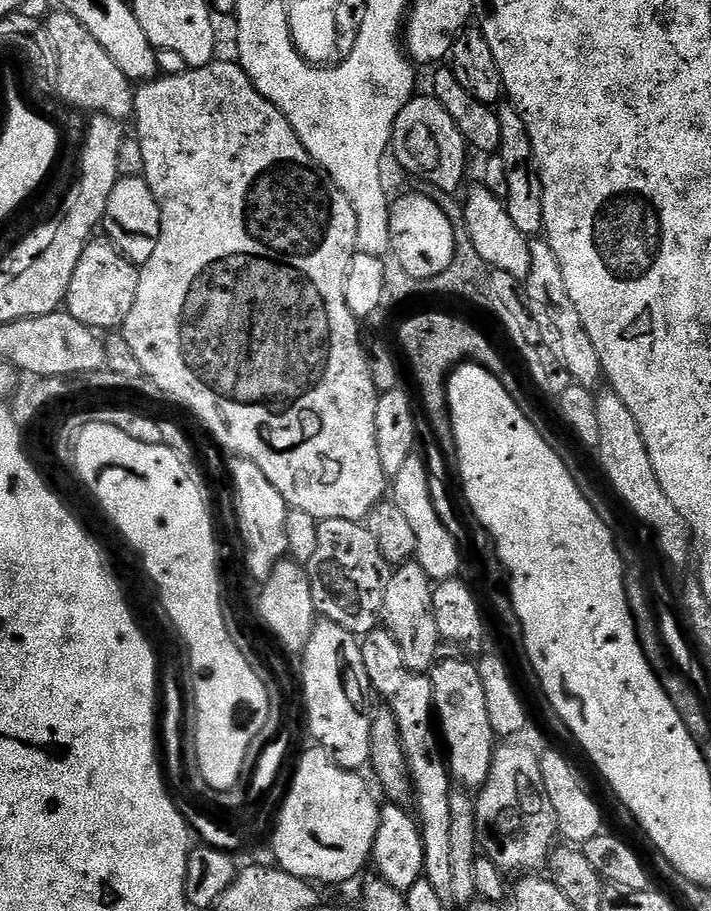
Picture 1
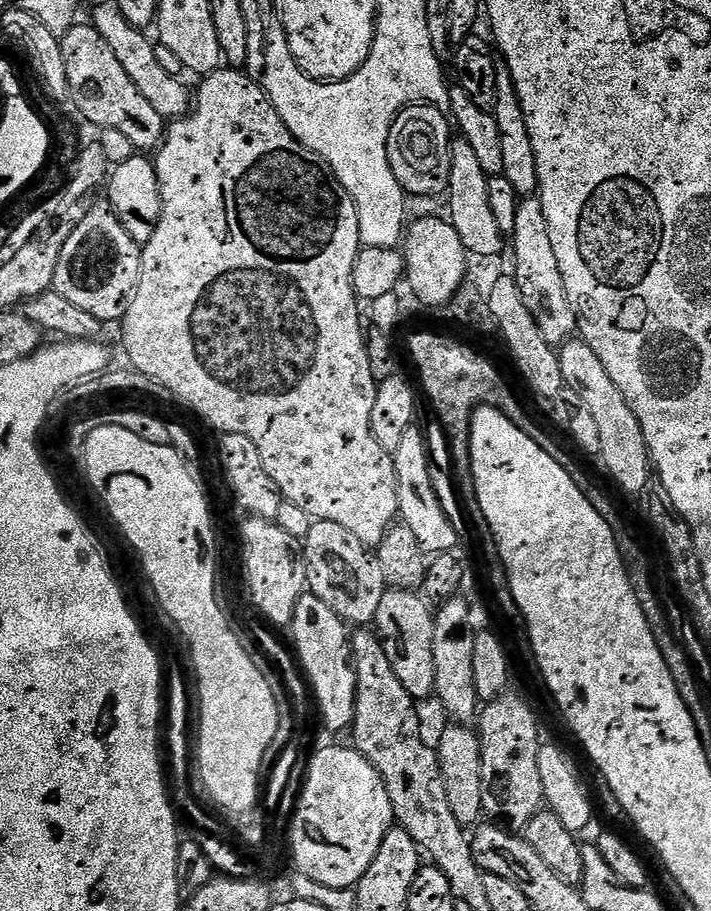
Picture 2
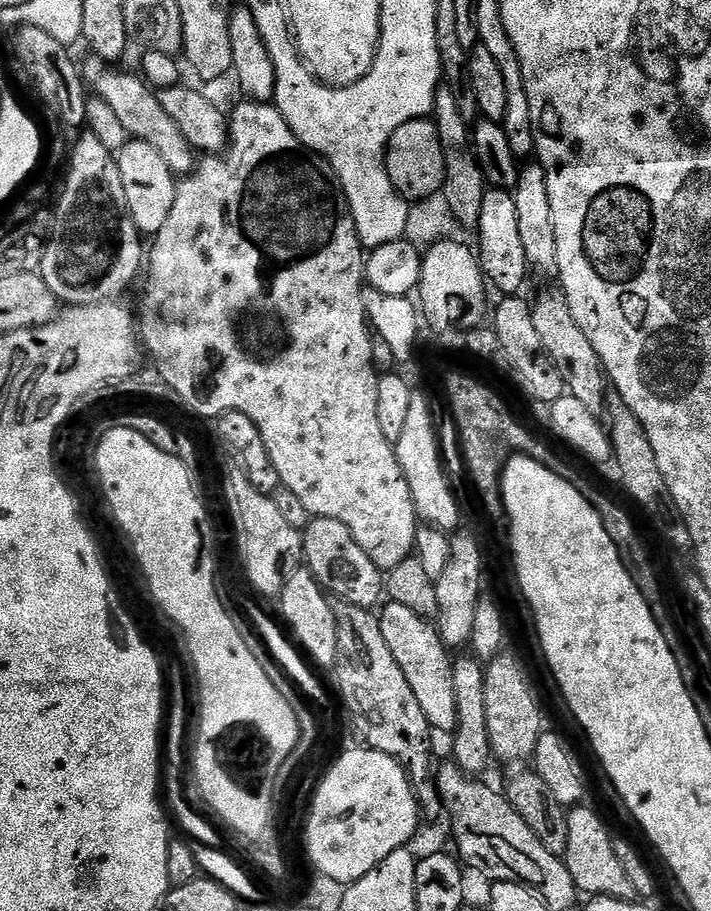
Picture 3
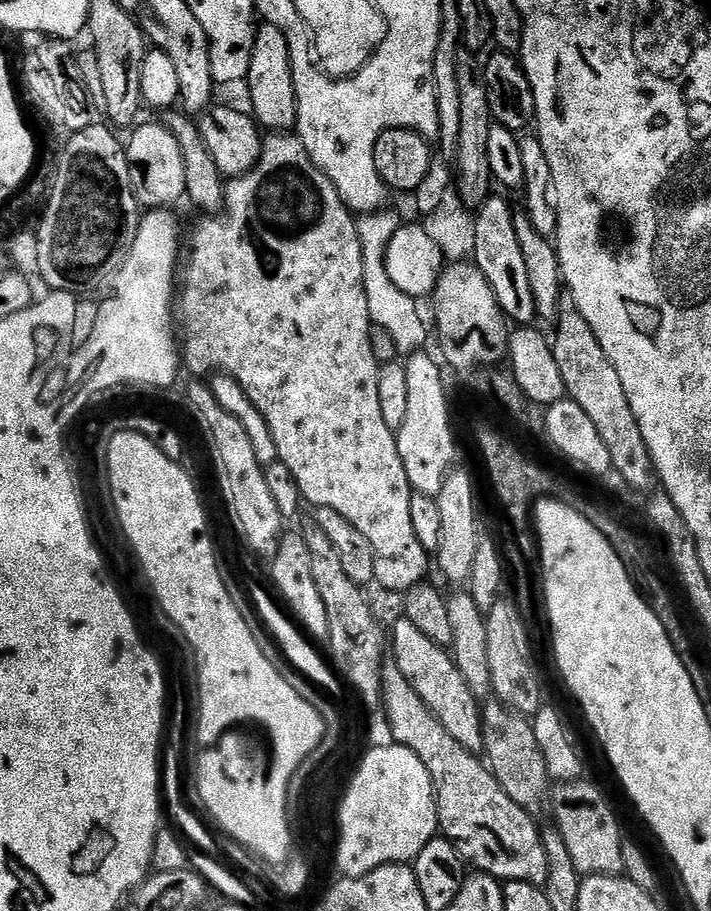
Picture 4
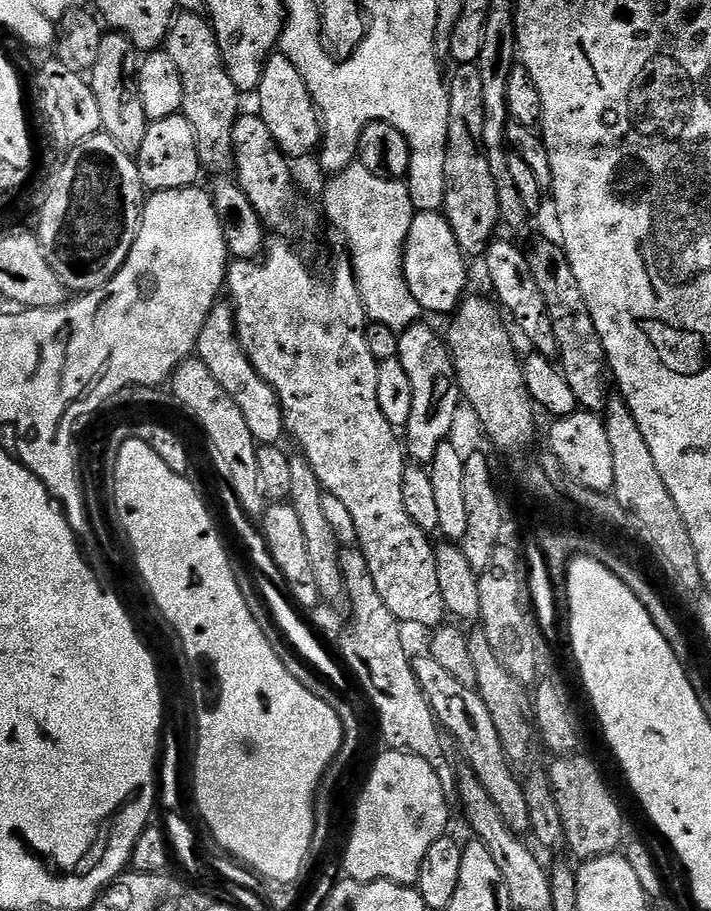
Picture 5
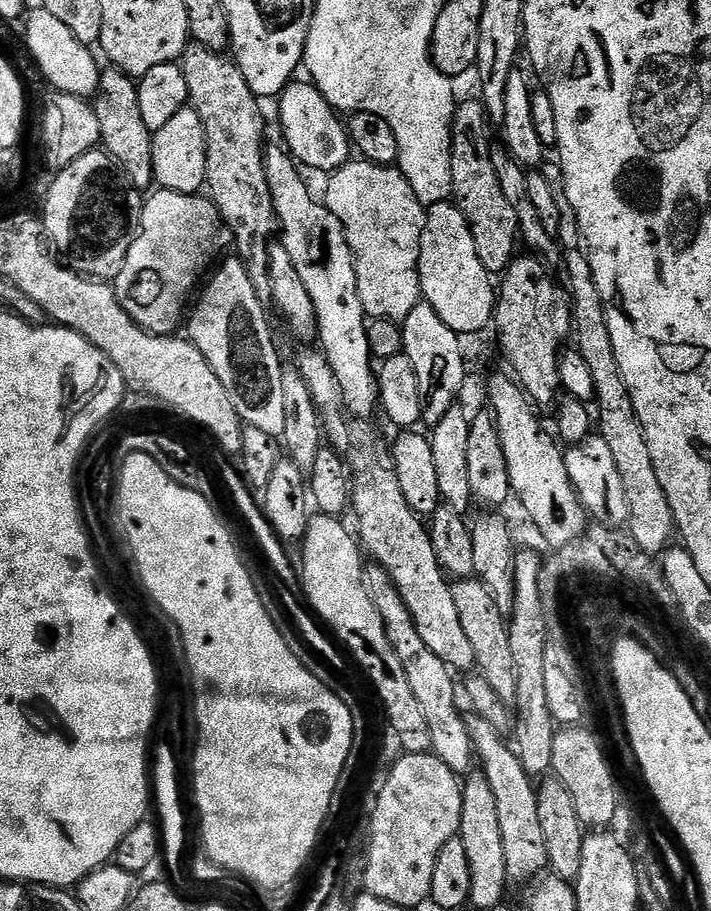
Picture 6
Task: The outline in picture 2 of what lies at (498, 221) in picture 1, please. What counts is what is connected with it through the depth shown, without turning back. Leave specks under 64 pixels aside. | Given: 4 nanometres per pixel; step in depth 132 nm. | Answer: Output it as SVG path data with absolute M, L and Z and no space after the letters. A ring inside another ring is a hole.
M462 138L453 139L450 154L450 182L446 193L449 212L447 215L454 230L458 230L458 238L462 238L462 246L473 257L496 256L506 248L505 233L500 232L490 208L489 179L490 177L482 170L482 165L479 164L470 142Z

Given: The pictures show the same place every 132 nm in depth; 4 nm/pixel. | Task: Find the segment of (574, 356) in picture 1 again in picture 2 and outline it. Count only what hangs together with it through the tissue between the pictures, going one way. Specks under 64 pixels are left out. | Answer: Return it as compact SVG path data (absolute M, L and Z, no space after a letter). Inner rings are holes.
M533 194L519 201L514 230L510 233L510 252L511 248L512 256L516 259L512 275L518 282L526 310L532 314L535 325L542 331L548 344L564 344L575 335L578 321L566 294L561 271L558 270L558 258L554 254L554 245L550 242L550 226L546 226L546 210L542 210L539 195Z

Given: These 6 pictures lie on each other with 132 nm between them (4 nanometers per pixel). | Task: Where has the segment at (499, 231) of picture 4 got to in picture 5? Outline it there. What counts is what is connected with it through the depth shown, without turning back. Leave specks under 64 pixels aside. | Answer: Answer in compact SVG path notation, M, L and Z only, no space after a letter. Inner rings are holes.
M500 239L491 242L484 255L484 266L493 282L495 297L498 296L497 301L505 311L513 314L513 323L519 326L525 338L535 347L533 349L541 356L555 359L559 352L553 323L546 309L546 300L538 289L538 284L534 282L527 255L522 250L520 252L512 243Z

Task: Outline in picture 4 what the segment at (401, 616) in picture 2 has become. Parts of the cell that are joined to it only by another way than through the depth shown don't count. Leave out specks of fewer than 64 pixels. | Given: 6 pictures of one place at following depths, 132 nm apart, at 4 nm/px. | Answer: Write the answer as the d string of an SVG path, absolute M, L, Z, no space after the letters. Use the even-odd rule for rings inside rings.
M403 618L397 620L397 624L392 628L392 636L390 632L390 656L396 668L410 682L410 686L414 686L418 698L426 702L430 714L434 714L434 718L438 718L438 722L442 722L442 726L450 730L450 735L454 739L462 742L466 750L477 754L483 753L482 704L476 699L470 686L466 686L466 678L462 678L458 666L452 661L451 651L426 638L426 634L422 634L422 630L414 626L414 622Z

